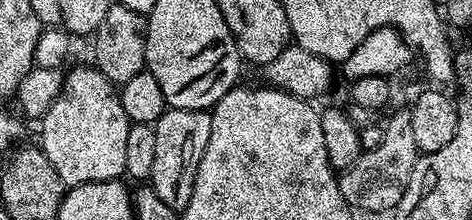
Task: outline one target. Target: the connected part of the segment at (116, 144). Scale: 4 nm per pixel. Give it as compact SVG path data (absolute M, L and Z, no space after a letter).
M91 64L67 70L65 78L63 91L41 119L41 149L49 156L49 164L57 168L57 176L61 176L64 187L114 182L125 171L125 139L131 127L125 108L121 108L116 83L108 82Z

